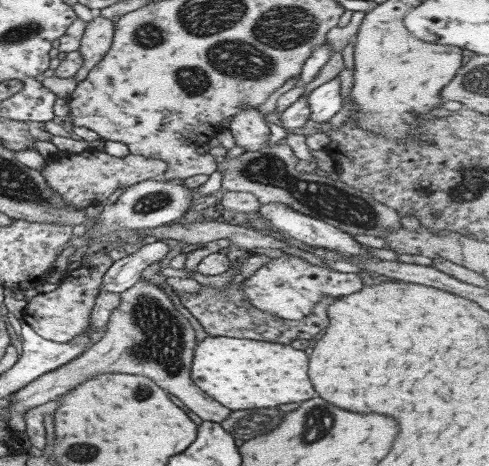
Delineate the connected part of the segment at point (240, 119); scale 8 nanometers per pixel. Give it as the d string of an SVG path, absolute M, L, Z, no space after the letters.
M245 106L231 117L228 130L235 140L235 146L241 146L246 152L263 152L267 141L270 140L270 131L257 108Z

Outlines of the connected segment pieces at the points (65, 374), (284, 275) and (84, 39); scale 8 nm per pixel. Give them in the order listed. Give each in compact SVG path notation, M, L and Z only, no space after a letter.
M139 278L133 286L119 292L119 306L111 310L103 332L82 352L82 355L58 366L53 371L43 373L27 386L11 393L8 425L12 430L24 431L23 414L27 410L67 393L73 386L96 378L97 374L109 374L109 372L149 378L159 386L159 389L177 396L201 420L219 423L229 418L229 410L225 406L219 406L219 402L215 402L207 394L203 394L190 380L193 350L197 344L188 320L174 308L163 290Z
M291 254L269 258L269 262L259 266L241 286L243 297L267 314L275 317L299 321L314 310L321 297L343 297L361 290L361 278L355 273L343 273L312 265Z
M94 13L93 18L86 23L81 39L79 39L78 52L83 58L81 68L74 74L75 81L85 78L91 66L95 66L111 46L114 23L109 18L103 18Z

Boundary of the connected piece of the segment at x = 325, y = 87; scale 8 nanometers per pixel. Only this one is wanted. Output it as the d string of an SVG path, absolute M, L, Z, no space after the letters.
M338 76L319 85L307 95L309 104L308 120L315 124L327 123L331 116L341 108Z

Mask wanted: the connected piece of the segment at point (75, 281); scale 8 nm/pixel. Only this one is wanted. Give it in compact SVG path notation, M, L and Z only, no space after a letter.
M93 252L83 254L81 265L76 269L66 272L57 283L55 290L46 293L37 293L26 302L21 314L21 319L40 338L55 343L69 343L76 337L82 336L92 325L90 322L91 308L101 285L101 278L109 265L113 263L107 254Z

